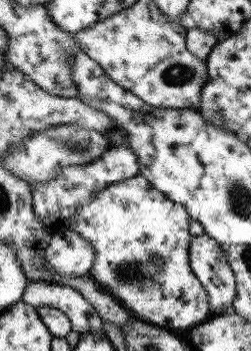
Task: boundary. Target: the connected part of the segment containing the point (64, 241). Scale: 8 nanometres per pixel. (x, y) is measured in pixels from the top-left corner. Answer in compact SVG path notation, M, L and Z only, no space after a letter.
M73 229L52 235L44 252L48 269L64 277L80 277L93 270L95 248L85 237Z

